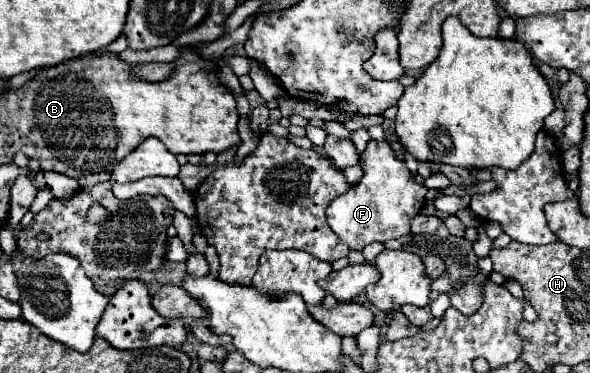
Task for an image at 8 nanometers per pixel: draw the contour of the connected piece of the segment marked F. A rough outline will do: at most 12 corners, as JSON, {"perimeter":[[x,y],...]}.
{"perimeter":[[388,141],[326,209],[356,251],[408,235],[428,193]]}

